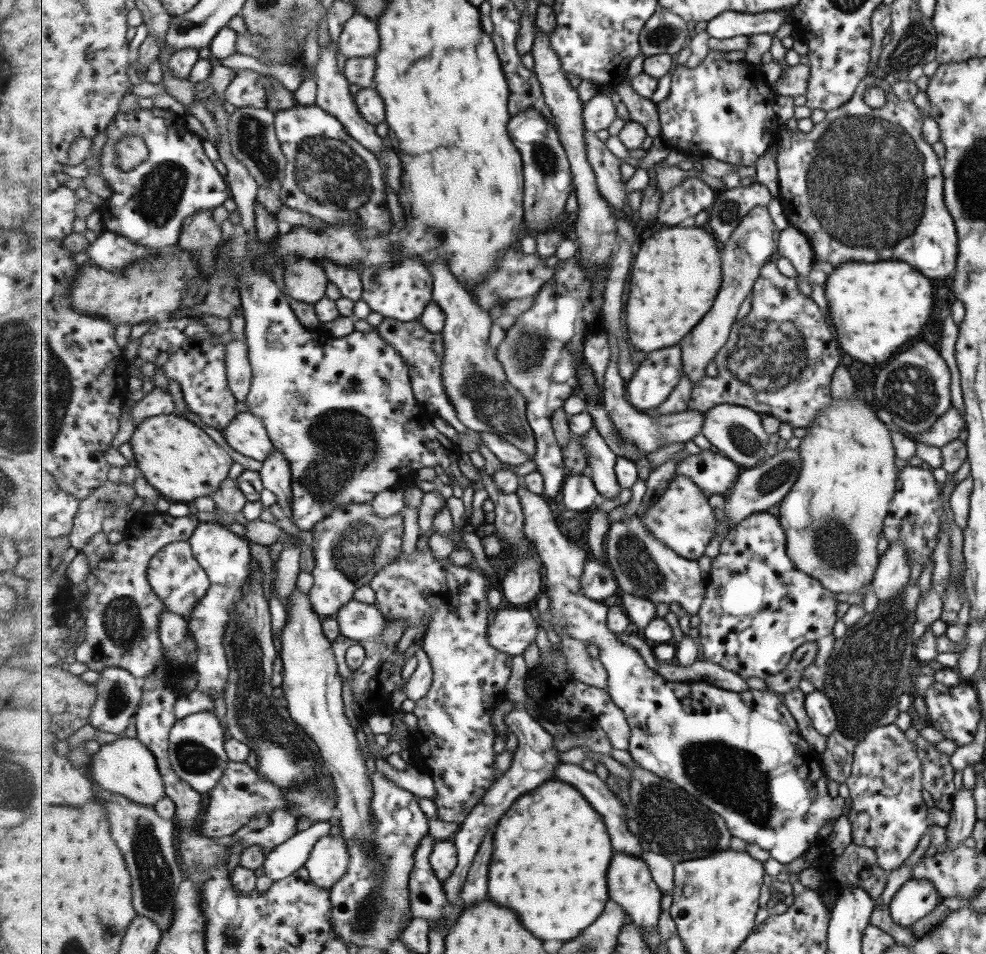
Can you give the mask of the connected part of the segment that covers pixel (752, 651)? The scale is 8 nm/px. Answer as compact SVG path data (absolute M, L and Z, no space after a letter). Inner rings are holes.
M776 510L748 516L721 542L720 553L712 560L706 595L698 612L699 639L706 660L742 676L765 679L783 672L795 650L805 642L815 642L817 650L812 662L803 669L803 678L819 691L824 688L827 660L833 651L831 626L835 624L835 593L814 577L799 570L787 552L787 536Z

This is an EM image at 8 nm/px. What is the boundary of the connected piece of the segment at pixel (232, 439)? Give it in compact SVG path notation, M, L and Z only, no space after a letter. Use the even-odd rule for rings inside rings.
M240 413L222 434L231 448L262 464L273 453L274 442L269 437L266 425L254 413Z

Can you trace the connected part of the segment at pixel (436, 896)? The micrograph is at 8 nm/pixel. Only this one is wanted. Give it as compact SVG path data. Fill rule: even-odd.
M428 834L415 853L415 866L410 879L412 917L426 919L429 923L441 923L449 929L457 925L464 905L453 906L449 902L443 883L435 875L430 856L437 841Z

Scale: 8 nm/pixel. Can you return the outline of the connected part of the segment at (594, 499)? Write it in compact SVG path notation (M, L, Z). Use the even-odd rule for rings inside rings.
M590 474L567 475L562 490L562 503L567 508L567 514L583 511L601 501L601 494L597 490Z

